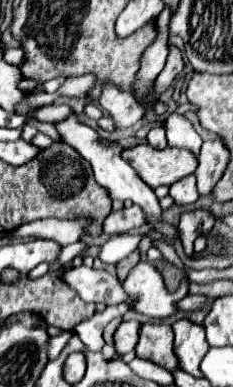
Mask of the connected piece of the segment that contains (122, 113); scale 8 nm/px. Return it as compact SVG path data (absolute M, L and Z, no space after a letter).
M113 85L103 87L99 105L111 113L117 127L131 127L133 123L141 121L147 111L139 101L133 99L131 93L121 91Z

